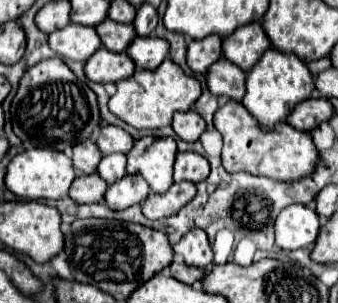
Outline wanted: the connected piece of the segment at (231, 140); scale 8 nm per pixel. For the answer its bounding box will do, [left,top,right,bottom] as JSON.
[213,101,321,183]

